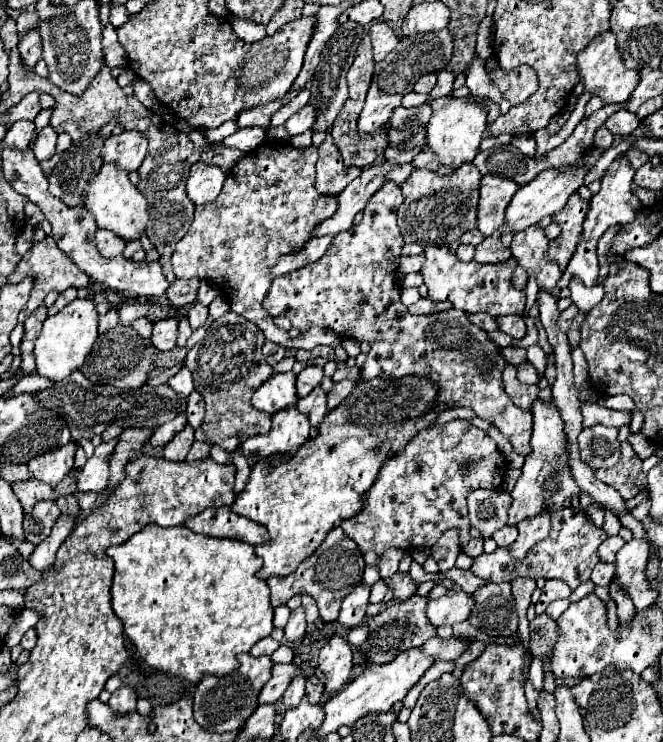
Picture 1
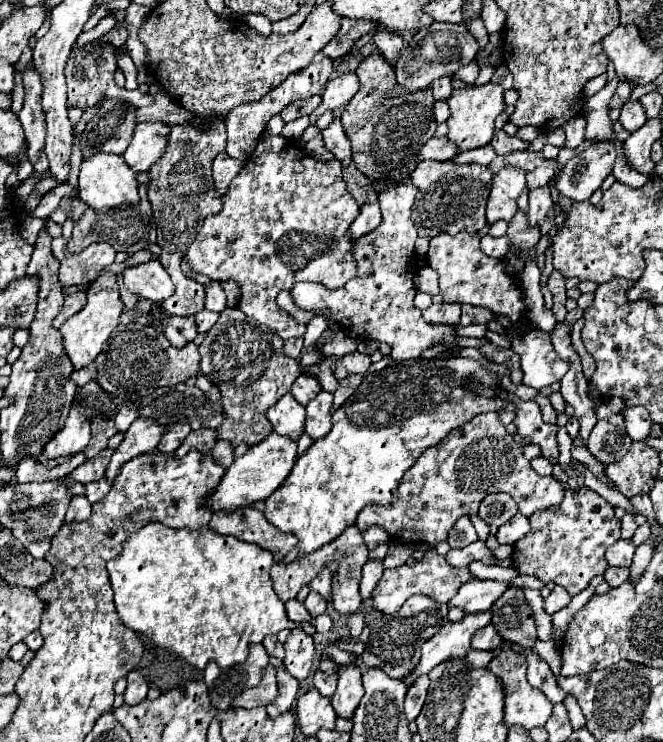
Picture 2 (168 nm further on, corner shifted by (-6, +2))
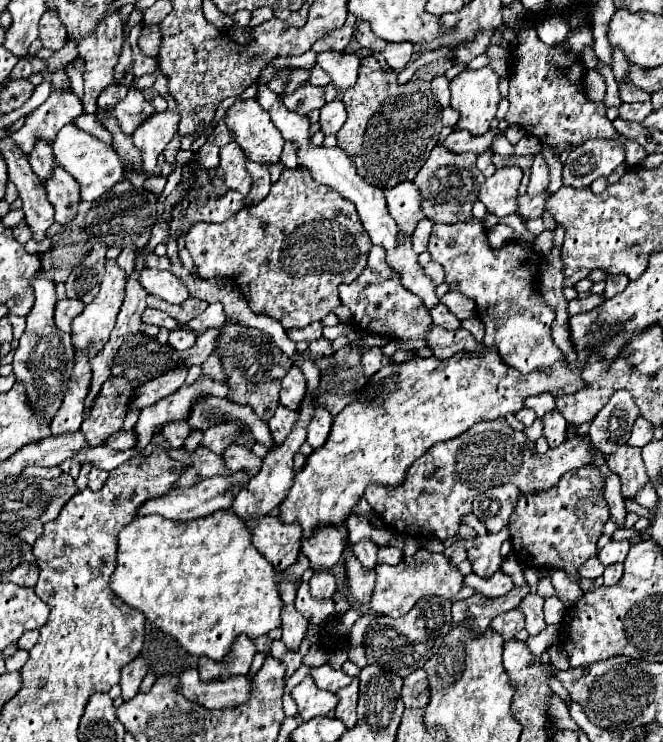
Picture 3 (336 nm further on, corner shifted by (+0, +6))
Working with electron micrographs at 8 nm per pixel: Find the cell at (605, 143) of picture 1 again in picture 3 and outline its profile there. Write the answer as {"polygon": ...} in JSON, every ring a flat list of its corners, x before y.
{"polygon":[[588,140,580,148,568,154,568,162,564,164,564,184,574,188,590,186,600,176,610,176,612,170,624,162,624,144,620,140]]}

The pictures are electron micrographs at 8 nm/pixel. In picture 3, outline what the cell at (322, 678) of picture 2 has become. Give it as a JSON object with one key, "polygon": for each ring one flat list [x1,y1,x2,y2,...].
{"polygon":[[324,664,320,668,312,668,310,676,316,680,316,684,320,684,320,688,330,690,330,692,338,692,340,688,344,688,352,682,350,676,346,676,342,670,330,668,330,664]]}

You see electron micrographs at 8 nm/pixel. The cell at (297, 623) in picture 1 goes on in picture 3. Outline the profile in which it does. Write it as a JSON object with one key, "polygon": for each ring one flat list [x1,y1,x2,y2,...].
{"polygon":[[316,570,310,578,310,586,314,598,332,598,336,590,336,576,332,574,332,570]]}

